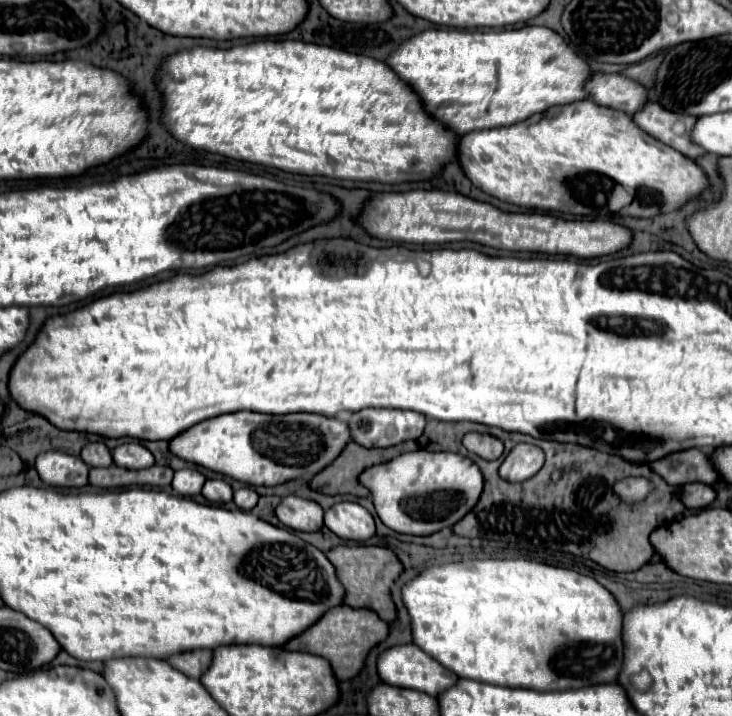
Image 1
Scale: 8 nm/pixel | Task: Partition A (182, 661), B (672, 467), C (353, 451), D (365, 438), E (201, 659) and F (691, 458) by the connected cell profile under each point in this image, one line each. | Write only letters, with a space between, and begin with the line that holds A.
A E
B F
C
D

